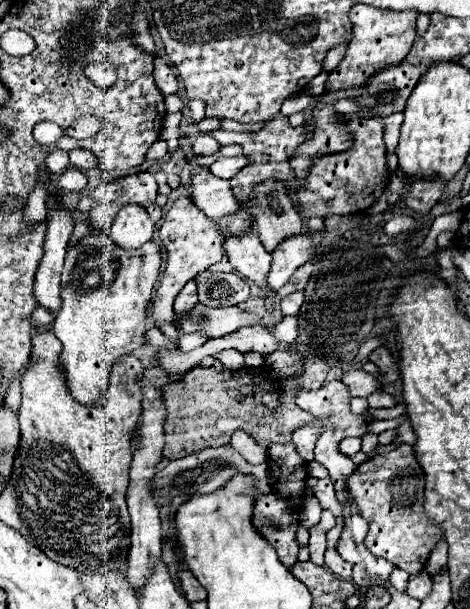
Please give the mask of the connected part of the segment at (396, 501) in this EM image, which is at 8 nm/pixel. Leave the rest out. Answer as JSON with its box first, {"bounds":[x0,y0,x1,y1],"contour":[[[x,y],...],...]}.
{"bounds":[348,445,442,573],"contour":[[[400,445],[386,457],[376,457],[362,463],[348,479],[348,491],[354,495],[360,515],[370,523],[366,547],[374,555],[388,559],[392,565],[408,573],[420,573],[430,557],[430,551],[440,541],[442,529],[426,517],[424,471],[416,461],[414,447]]]}

